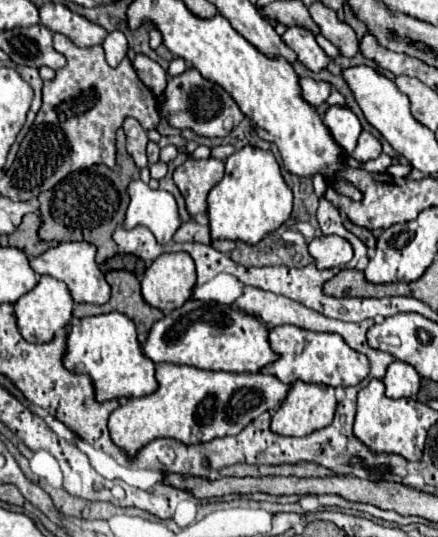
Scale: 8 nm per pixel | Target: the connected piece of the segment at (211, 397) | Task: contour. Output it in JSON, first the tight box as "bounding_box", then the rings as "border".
{"bounding_box":[108,364,290,458],"border":[[[156,364],[156,380],[158,380],[158,390],[150,396],[142,398],[128,398],[124,406],[118,406],[110,418],[108,418],[108,430],[120,448],[126,450],[130,458],[136,456],[136,452],[146,446],[148,442],[156,438],[174,438],[182,440],[184,444],[200,444],[200,442],[210,442],[218,436],[232,436],[242,432],[246,424],[250,424],[254,418],[260,414],[274,410],[290,392],[290,384],[280,382],[272,374],[234,374],[234,372],[212,372],[212,370],[202,370],[196,366],[186,366],[186,364]]]}

